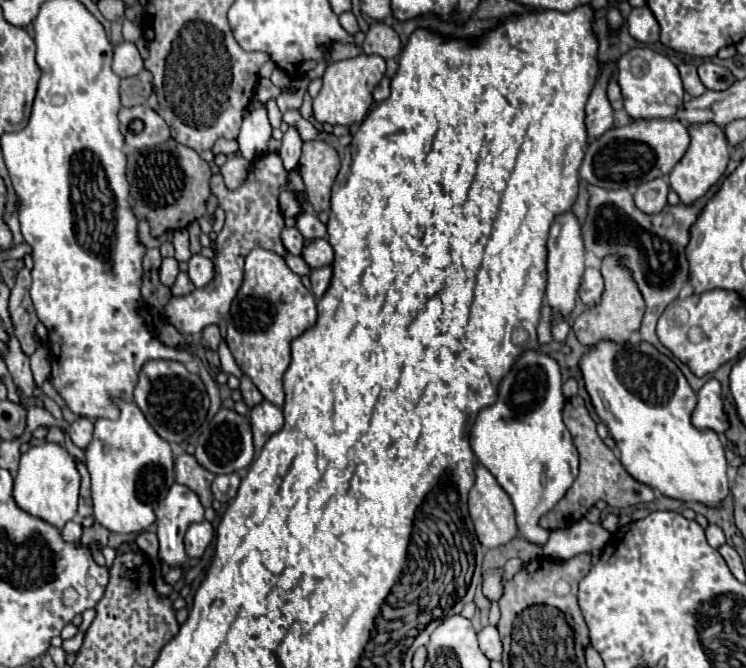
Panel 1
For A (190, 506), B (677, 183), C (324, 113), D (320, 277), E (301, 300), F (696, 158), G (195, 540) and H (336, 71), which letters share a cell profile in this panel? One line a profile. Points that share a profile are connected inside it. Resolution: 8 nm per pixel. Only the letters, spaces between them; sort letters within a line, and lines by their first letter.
A
B F
C H
D
E
G

